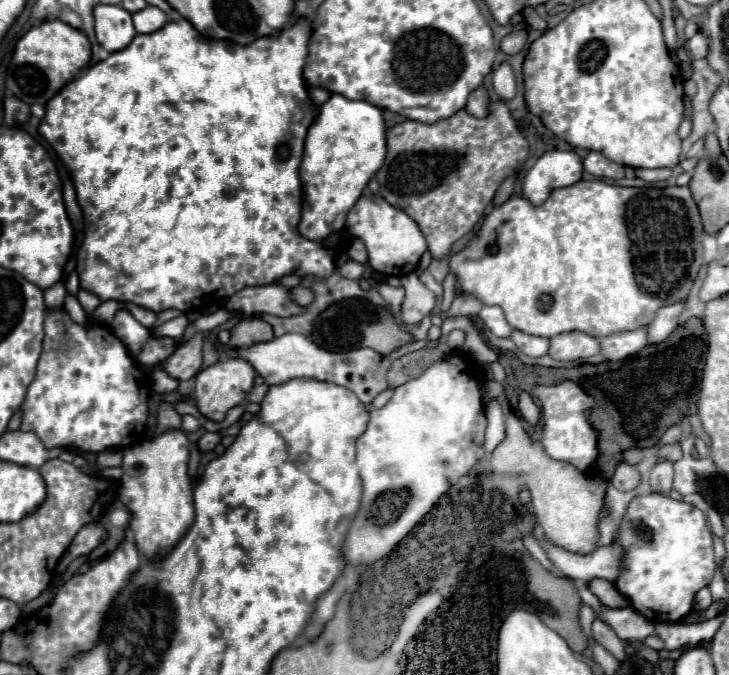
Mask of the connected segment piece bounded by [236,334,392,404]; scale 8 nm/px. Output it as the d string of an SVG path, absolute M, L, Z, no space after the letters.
M284 334L270 342L254 344L252 348L236 350L236 352L238 352L238 356L242 356L244 360L248 360L254 366L254 370L266 380L268 386L282 384L292 378L328 380L338 386L350 388L364 404L370 404L382 390L388 388L386 374L392 364L392 358L382 356L372 348L356 348L350 352L328 352L304 334Z

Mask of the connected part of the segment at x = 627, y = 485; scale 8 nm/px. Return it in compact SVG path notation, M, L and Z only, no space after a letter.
M620 462L614 470L612 476L612 486L616 486L618 490L634 490L640 484L640 472L636 466L628 464L628 462Z

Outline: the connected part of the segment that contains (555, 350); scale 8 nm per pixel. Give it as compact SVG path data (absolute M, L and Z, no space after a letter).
M566 332L566 334L550 338L548 356L552 356L554 360L574 362L578 358L594 356L598 352L600 352L600 340L598 338L592 338L584 332Z

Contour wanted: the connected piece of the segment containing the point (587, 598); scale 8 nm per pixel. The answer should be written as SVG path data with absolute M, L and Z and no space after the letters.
M586 586L580 588L580 598L584 604L592 606L594 612L608 622L614 632L618 634L620 640L626 642L642 642L644 638L654 634L654 624L650 620L646 620L644 616L640 616L640 612L636 612L634 608L622 608L622 610L612 610L608 606L604 606Z

